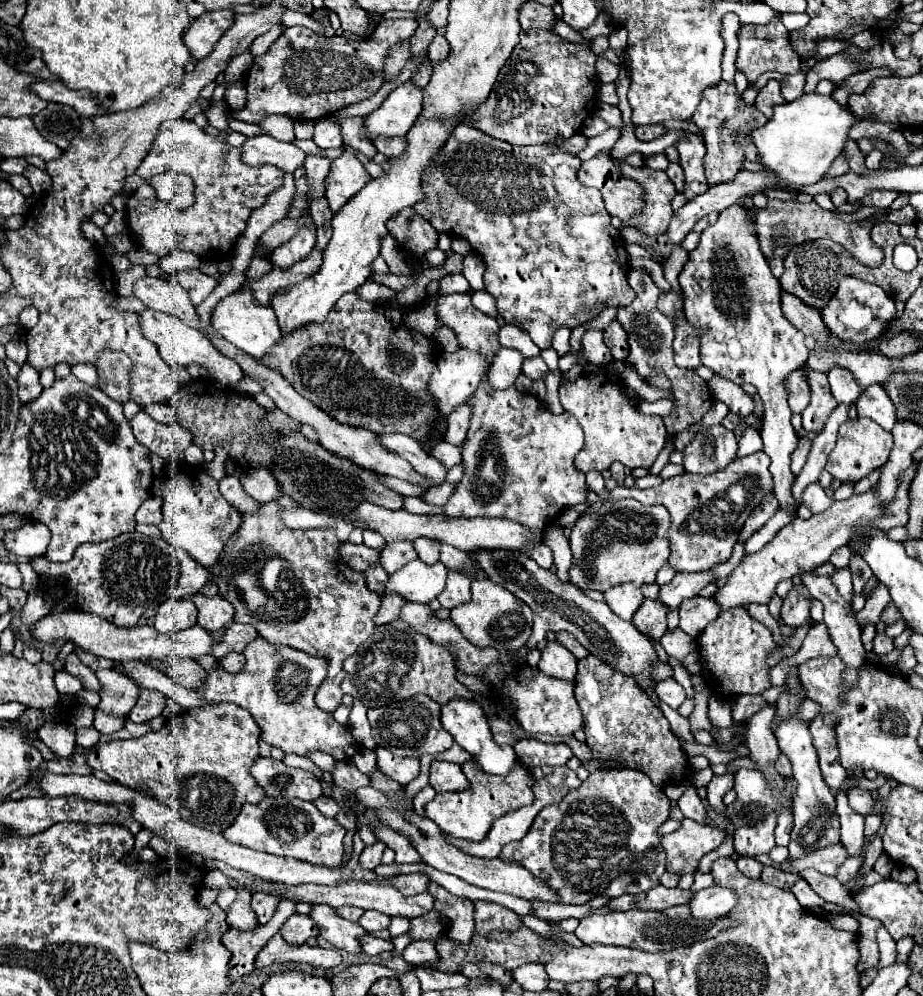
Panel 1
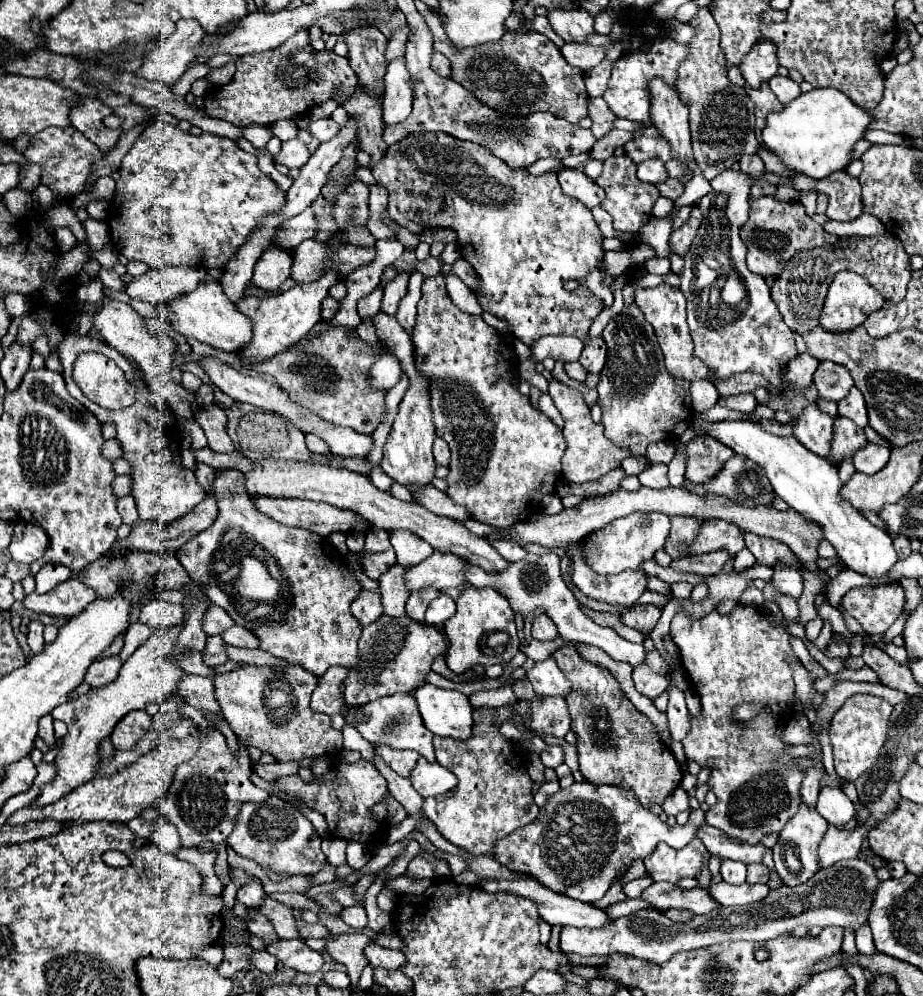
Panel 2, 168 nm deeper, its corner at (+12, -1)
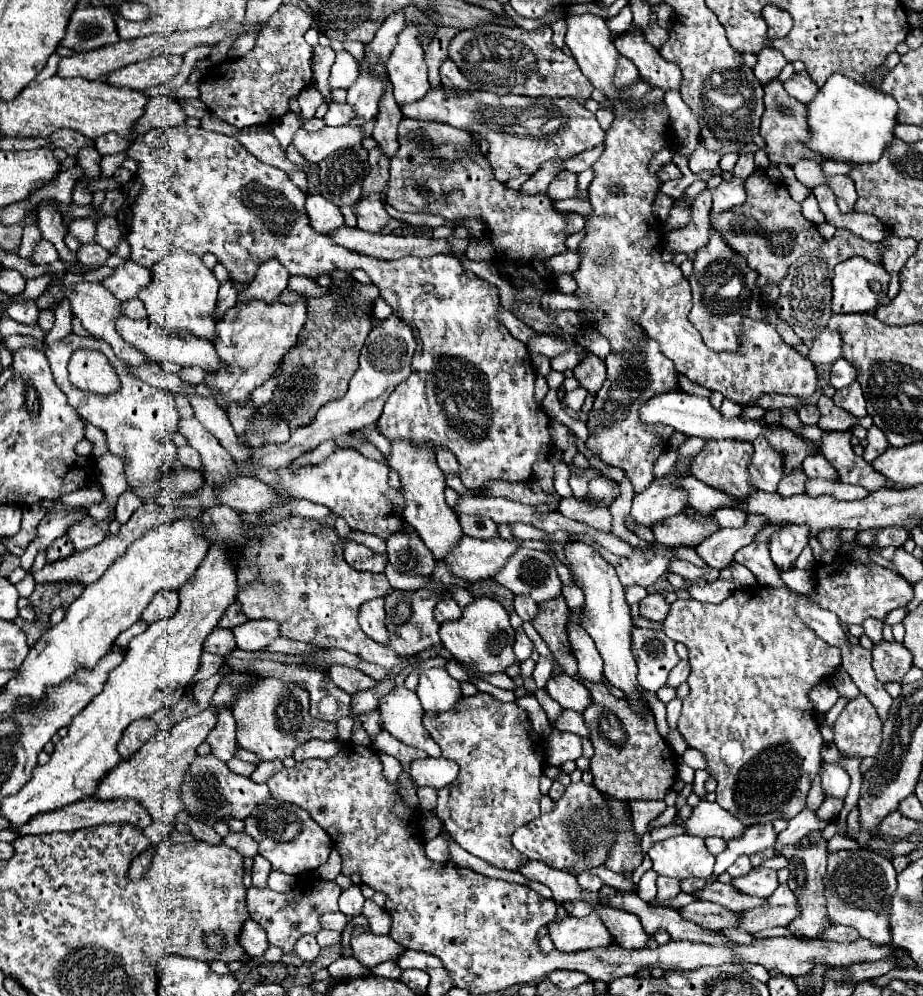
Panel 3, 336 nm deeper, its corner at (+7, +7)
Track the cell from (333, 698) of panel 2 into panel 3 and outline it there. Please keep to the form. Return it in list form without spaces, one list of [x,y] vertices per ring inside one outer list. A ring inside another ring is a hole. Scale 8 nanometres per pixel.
[[[330,666],[326,676],[338,686],[342,688],[344,692],[348,694],[356,694],[360,690],[368,690],[368,688],[374,688],[376,686],[376,680],[366,676],[364,672],[356,670],[356,668],[348,668],[348,666]]]

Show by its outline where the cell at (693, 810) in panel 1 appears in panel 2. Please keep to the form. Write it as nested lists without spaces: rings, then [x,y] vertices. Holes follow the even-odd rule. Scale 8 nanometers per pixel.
[[[705,824],[701,826],[701,834],[697,834],[697,838],[705,844],[705,848],[709,850],[711,856],[717,856],[721,860],[739,860],[745,864],[751,862],[761,862],[763,854],[767,852],[767,848],[759,842],[759,844],[745,844],[745,842],[737,842],[733,838],[729,838],[725,832]]]

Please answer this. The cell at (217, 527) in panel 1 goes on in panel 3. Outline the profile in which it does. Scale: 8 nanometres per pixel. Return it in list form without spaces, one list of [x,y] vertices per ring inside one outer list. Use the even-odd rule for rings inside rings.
[[[70,332],[66,338],[62,338],[60,342],[46,348],[46,358],[50,362],[54,382],[68,396],[68,402],[76,408],[76,412],[86,422],[90,422],[106,432],[108,450],[124,460],[128,484],[132,486],[132,490],[138,498],[158,500],[160,496],[166,496],[172,500],[180,500],[184,496],[198,494],[200,486],[204,486],[204,482],[206,482],[202,472],[182,466],[176,458],[176,444],[172,444],[168,440],[170,434],[178,432],[178,420],[180,420],[176,404],[174,404],[174,396],[170,392],[154,388],[138,378],[130,378],[130,364],[122,362],[120,358],[114,358],[114,352],[110,350],[110,346],[96,336],[78,336],[74,332]],[[78,348],[94,348],[94,350],[100,350],[102,354],[106,354],[110,364],[116,368],[116,372],[120,376],[122,388],[110,396],[96,396],[96,394],[78,390],[68,380],[68,370],[66,370],[72,352]],[[164,464],[172,464],[172,470],[164,470]]]

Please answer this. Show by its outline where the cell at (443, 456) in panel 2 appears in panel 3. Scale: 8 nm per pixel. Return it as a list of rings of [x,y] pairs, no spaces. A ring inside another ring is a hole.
[[[436,446],[436,458],[438,458],[438,466],[444,474],[448,474],[448,472],[456,474],[458,472],[458,462],[456,462],[454,454],[450,454],[450,450],[446,450],[442,446]]]

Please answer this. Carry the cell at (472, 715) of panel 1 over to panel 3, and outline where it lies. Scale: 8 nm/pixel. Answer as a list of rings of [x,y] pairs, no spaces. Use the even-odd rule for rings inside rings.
[[[442,668],[422,670],[416,694],[428,714],[442,714],[446,710],[454,710],[454,706],[462,698],[460,682]]]

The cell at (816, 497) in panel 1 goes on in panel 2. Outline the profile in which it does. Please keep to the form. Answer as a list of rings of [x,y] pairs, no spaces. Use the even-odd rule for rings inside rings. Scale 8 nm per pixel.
[[[697,414],[691,420],[691,428],[697,432],[697,436],[711,436],[721,444],[729,446],[735,454],[741,454],[757,462],[765,470],[775,490],[775,496],[783,498],[793,510],[821,524],[825,538],[837,548],[837,556],[843,558],[847,568],[859,574],[865,574],[869,578],[883,580],[885,574],[891,570],[891,566],[897,562],[897,554],[893,550],[893,542],[889,534],[873,526],[871,522],[867,522],[839,494],[843,482],[837,476],[837,466],[833,466],[825,458],[807,450],[801,442],[797,442],[795,436],[783,438],[783,436],[769,434],[755,422],[733,422],[733,420],[705,422],[705,420],[699,420]]]

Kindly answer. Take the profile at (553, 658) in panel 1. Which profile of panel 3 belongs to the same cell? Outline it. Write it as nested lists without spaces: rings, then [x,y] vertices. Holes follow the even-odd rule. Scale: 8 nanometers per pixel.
[[[566,672],[552,676],[546,684],[546,692],[562,708],[572,708],[576,712],[584,712],[584,708],[590,704],[590,694],[588,694],[586,686],[574,678],[570,678]]]

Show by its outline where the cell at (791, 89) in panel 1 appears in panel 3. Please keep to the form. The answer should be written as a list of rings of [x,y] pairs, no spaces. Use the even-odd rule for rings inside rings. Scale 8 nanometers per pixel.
[[[794,74],[790,80],[786,80],[784,88],[790,96],[794,96],[804,104],[810,102],[810,98],[814,98],[818,92],[818,86],[808,76],[802,76],[802,74]]]

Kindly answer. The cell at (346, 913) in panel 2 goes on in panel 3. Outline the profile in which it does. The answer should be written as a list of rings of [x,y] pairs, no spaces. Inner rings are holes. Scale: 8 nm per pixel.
[[[352,886],[352,888],[348,888],[348,890],[342,892],[342,896],[338,900],[338,906],[340,906],[342,914],[346,914],[348,918],[352,918],[352,916],[362,914],[364,902],[366,902],[366,898],[362,896],[360,886]]]

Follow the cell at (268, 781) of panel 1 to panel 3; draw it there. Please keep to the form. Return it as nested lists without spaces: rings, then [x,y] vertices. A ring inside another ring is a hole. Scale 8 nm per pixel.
[[[268,760],[268,762],[260,762],[258,768],[252,772],[252,780],[254,782],[266,782],[272,774],[282,770],[282,760]]]

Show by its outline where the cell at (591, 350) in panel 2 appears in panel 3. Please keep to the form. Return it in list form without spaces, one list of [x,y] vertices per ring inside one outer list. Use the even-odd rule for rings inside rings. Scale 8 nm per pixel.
[[[588,354],[576,368],[574,376],[580,380],[580,386],[584,386],[588,392],[596,392],[606,378],[606,364],[596,354]]]

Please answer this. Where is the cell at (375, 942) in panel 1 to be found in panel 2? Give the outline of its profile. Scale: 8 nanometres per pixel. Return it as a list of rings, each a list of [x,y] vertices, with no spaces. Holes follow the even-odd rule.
[[[369,944],[369,948],[365,950],[365,956],[369,958],[369,964],[373,968],[385,968],[385,970],[397,970],[405,964],[405,954],[401,950],[387,950],[381,948],[377,944]]]

